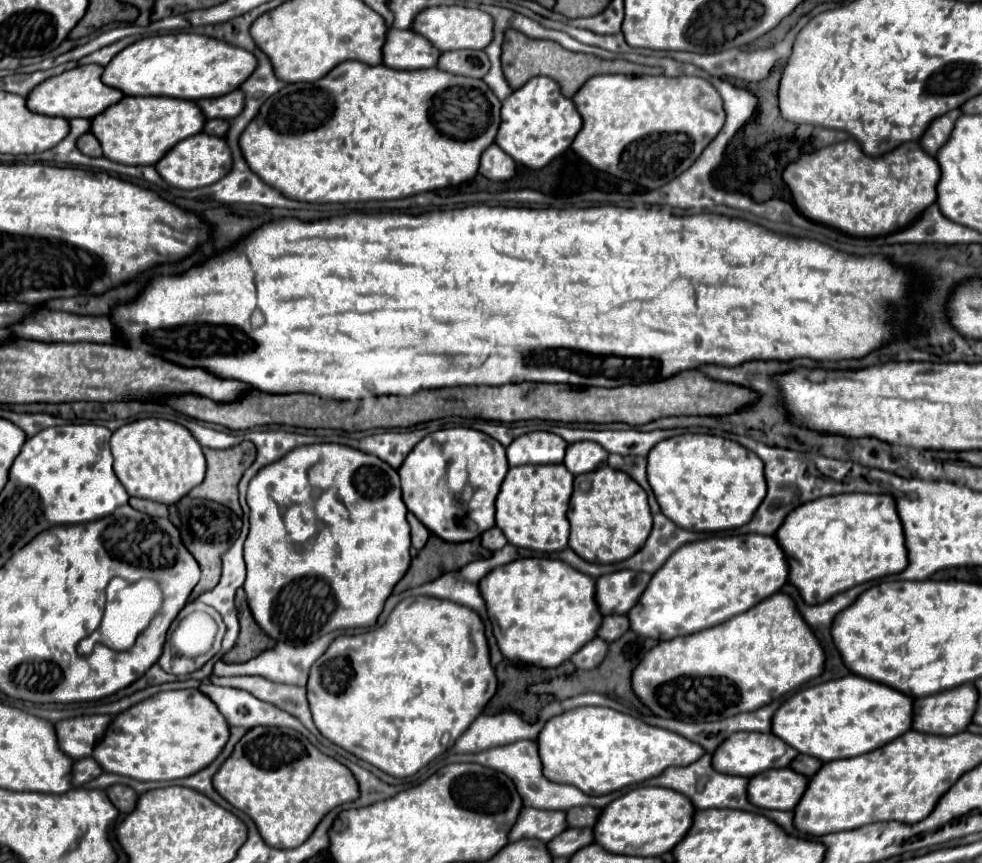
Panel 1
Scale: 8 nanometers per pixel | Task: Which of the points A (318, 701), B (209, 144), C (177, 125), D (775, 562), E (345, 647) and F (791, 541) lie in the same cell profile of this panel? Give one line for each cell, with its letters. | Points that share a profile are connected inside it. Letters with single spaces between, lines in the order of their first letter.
A E
B
C
D
F

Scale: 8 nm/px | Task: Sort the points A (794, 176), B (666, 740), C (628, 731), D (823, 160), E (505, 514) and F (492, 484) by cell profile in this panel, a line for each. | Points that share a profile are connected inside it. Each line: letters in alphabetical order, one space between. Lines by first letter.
A D
B C
E
F

